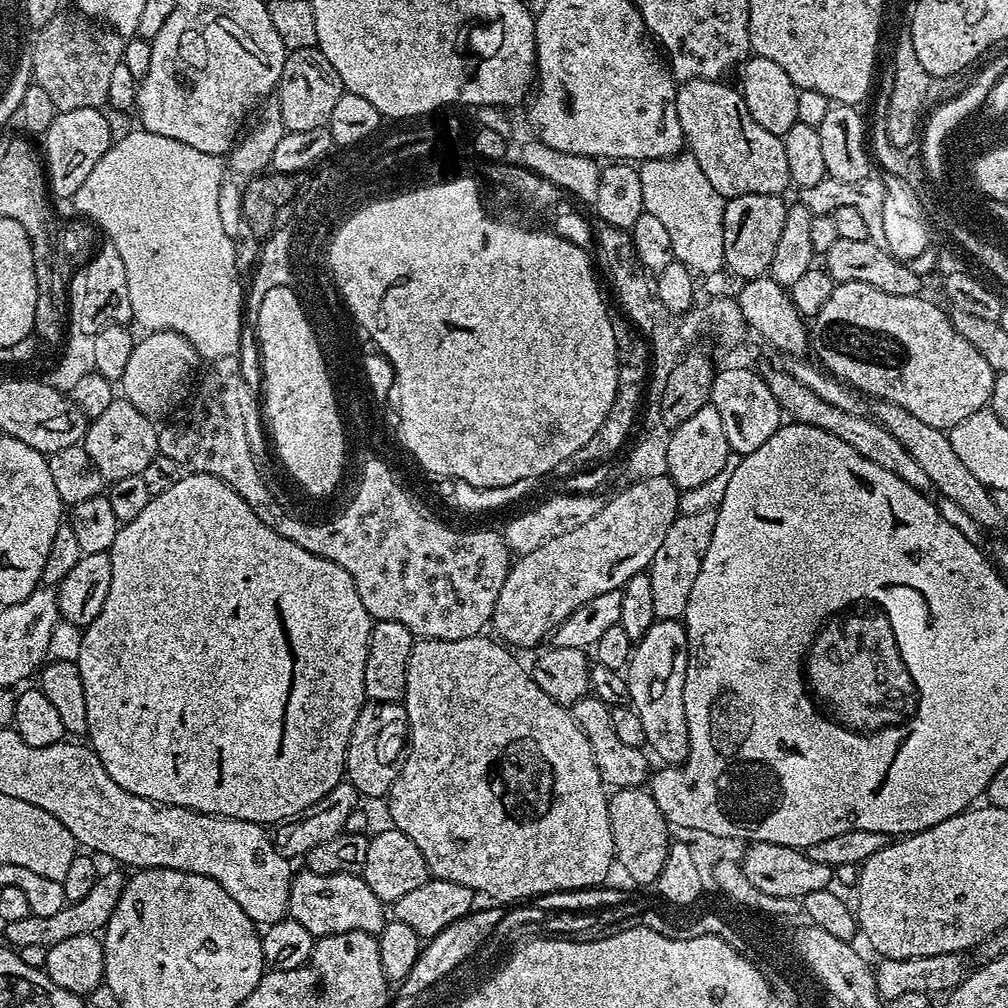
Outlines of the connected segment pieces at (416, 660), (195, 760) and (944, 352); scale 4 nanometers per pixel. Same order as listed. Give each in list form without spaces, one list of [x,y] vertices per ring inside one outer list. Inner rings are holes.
[[[481,634],[457,640],[417,639],[410,650],[402,703],[408,715],[408,743],[406,755],[392,790],[387,797],[391,823],[405,832],[418,846],[422,858],[428,864],[429,873],[435,879],[458,882],[472,889],[473,893],[489,896],[489,901],[500,906],[512,906],[517,902],[542,895],[545,892],[573,891],[575,888],[592,888],[605,883],[606,872],[616,859],[614,834],[610,830],[606,785],[598,774],[594,754],[586,734],[574,722],[571,711],[565,705],[554,702],[537,686],[524,668],[511,656],[509,649],[495,639],[487,640]]]
[[[205,472],[181,475],[180,480],[174,482],[174,486],[170,486],[170,490],[162,490],[162,494],[158,494],[150,502],[146,502],[146,506],[139,512],[138,518],[134,518],[128,524],[120,525],[118,534],[112,543],[110,555],[112,558],[110,594],[106,594],[102,614],[98,614],[98,618],[94,618],[94,622],[90,622],[87,628],[83,629],[82,650],[78,650],[74,659],[82,674],[82,690],[86,690],[87,739],[90,741],[92,751],[102,762],[106,774],[110,774],[110,778],[114,778],[114,782],[118,782],[118,786],[122,786],[122,790],[126,790],[130,794],[138,794],[138,798],[152,800],[155,804],[173,804],[195,812],[205,812],[211,816],[225,816],[242,822],[254,822],[261,826],[275,826],[285,820],[301,816],[307,808],[314,806],[322,798],[326,798],[326,794],[330,794],[330,790],[334,790],[334,786],[342,783],[346,776],[350,734],[354,730],[354,722],[358,718],[358,714],[364,709],[366,703],[364,675],[368,661],[368,643],[374,623],[366,606],[362,606],[362,598],[354,586],[354,578],[350,578],[346,569],[318,554],[310,554],[310,550],[302,550],[302,546],[298,546],[298,542],[290,542],[290,538],[282,538],[282,534],[270,530],[270,526],[266,526],[266,522],[262,522],[262,518],[258,518],[258,514],[254,514],[250,505],[230,485]]]
[[[866,282],[837,284],[834,294],[830,294],[826,306],[822,306],[822,310],[818,310],[818,314],[811,321],[810,348],[813,353],[816,351],[820,355],[821,362],[819,361],[819,363],[822,365],[823,371],[834,376],[836,380],[843,382],[849,389],[855,390],[857,388],[858,391],[872,396],[871,398],[889,400],[892,404],[902,406],[902,410],[914,414],[914,418],[926,422],[926,426],[951,430],[954,426],[958,426],[958,422],[970,418],[970,414],[989,407],[992,399],[992,387],[996,381],[997,373],[993,372],[991,366],[986,363],[986,358],[982,358],[982,354],[978,354],[978,350],[974,350],[974,346],[970,346],[970,342],[966,342],[966,338],[962,338],[962,334],[958,334],[958,330],[954,330],[951,315],[947,311],[944,313],[938,305],[931,304],[930,301],[924,299],[923,295],[899,296],[898,294],[886,294],[886,290],[878,290]]]

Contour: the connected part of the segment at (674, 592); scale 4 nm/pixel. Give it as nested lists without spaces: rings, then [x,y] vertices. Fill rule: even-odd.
[[[715,509],[701,512],[700,514],[680,514],[666,530],[658,551],[654,554],[647,569],[650,578],[650,590],[653,591],[653,607],[655,616],[659,620],[683,619],[689,594],[694,581],[701,569],[702,558],[706,548],[713,537],[714,523],[717,521]]]

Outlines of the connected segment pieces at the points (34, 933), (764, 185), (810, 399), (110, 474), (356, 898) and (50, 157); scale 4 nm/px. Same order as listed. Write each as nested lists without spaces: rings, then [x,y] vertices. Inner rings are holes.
[[[123,871],[108,872],[97,875],[93,889],[86,898],[78,898],[64,905],[62,910],[50,917],[38,917],[33,914],[18,921],[10,921],[3,925],[4,936],[13,949],[20,949],[22,946],[34,946],[40,944],[42,947],[50,949],[58,946],[58,942],[63,942],[65,938],[78,938],[78,934],[103,933],[108,927],[110,918],[114,914],[114,906],[118,906],[118,898],[122,894],[126,883],[126,876]]]
[[[686,80],[676,89],[674,115],[684,131],[687,151],[706,174],[710,186],[725,198],[742,194],[787,193],[792,179],[786,162],[783,139],[758,126],[746,110],[746,102],[739,91],[718,80]]]
[[[787,371],[767,373],[766,379],[770,394],[774,394],[774,398],[780,403],[781,413],[788,415],[789,412],[797,425],[809,424],[811,428],[826,430],[828,436],[850,446],[854,452],[862,454],[862,458],[874,462],[874,466],[882,466],[882,470],[890,470],[890,474],[898,474],[898,478],[914,486],[914,490],[925,494],[933,491],[930,478],[922,470],[922,465],[915,458],[910,458],[910,450],[906,450],[906,446],[902,446],[902,442],[898,442],[898,438],[894,438],[894,434],[890,434],[890,430],[886,430],[881,424],[877,424],[875,419],[867,415],[858,416],[854,410],[838,410],[838,406],[818,398],[810,389],[801,386]]]
[[[113,398],[102,414],[91,417],[82,446],[86,454],[90,454],[94,466],[98,466],[104,475],[105,481],[144,475],[146,466],[150,466],[160,450],[160,433],[157,425],[152,424],[155,424],[153,417],[142,414],[142,410],[123,398]]]
[[[307,870],[297,871],[290,886],[288,916],[302,922],[306,930],[317,938],[330,934],[347,932],[370,932],[379,934],[383,931],[386,905],[379,900],[364,881],[363,875],[354,874],[314,874]]]
[[[87,108],[86,110],[66,110],[56,112],[47,130],[42,135],[42,159],[46,165],[48,187],[51,195],[57,201],[71,201],[72,195],[86,182],[90,170],[98,166],[98,160],[102,154],[114,142],[112,136],[112,124],[104,117],[105,113],[99,108]]]

